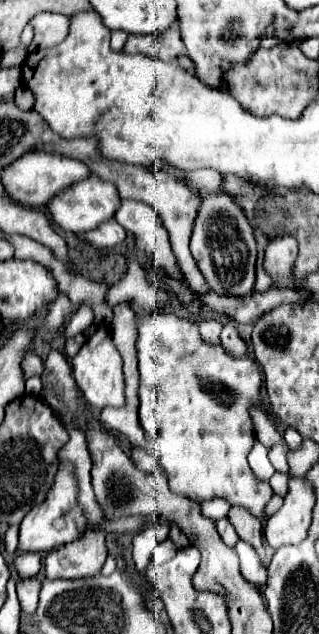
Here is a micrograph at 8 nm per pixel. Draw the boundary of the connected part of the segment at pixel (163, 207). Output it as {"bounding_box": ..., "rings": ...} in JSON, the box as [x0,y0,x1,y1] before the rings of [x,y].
{"bounding_box":[64,136,208,292],"rings":[[[88,136],[88,138],[72,138],[72,140],[64,140],[64,154],[70,156],[70,158],[78,158],[82,162],[86,162],[92,172],[106,180],[106,182],[112,182],[116,184],[118,192],[122,198],[130,198],[130,200],[140,200],[140,202],[146,202],[148,206],[152,206],[164,228],[168,230],[168,236],[170,236],[170,244],[172,244],[172,250],[178,258],[178,266],[182,268],[184,276],[188,278],[190,286],[198,292],[208,292],[208,284],[204,280],[204,276],[200,274],[198,266],[196,266],[196,260],[190,256],[190,250],[188,250],[188,240],[190,240],[190,234],[192,234],[192,228],[194,228],[194,220],[196,220],[196,212],[198,212],[198,206],[202,202],[202,196],[192,192],[190,188],[186,188],[174,174],[170,172],[158,172],[158,174],[152,174],[150,170],[146,170],[144,166],[132,166],[132,164],[120,164],[118,160],[110,160],[110,158],[104,158],[100,148],[98,148],[98,140]]]}

